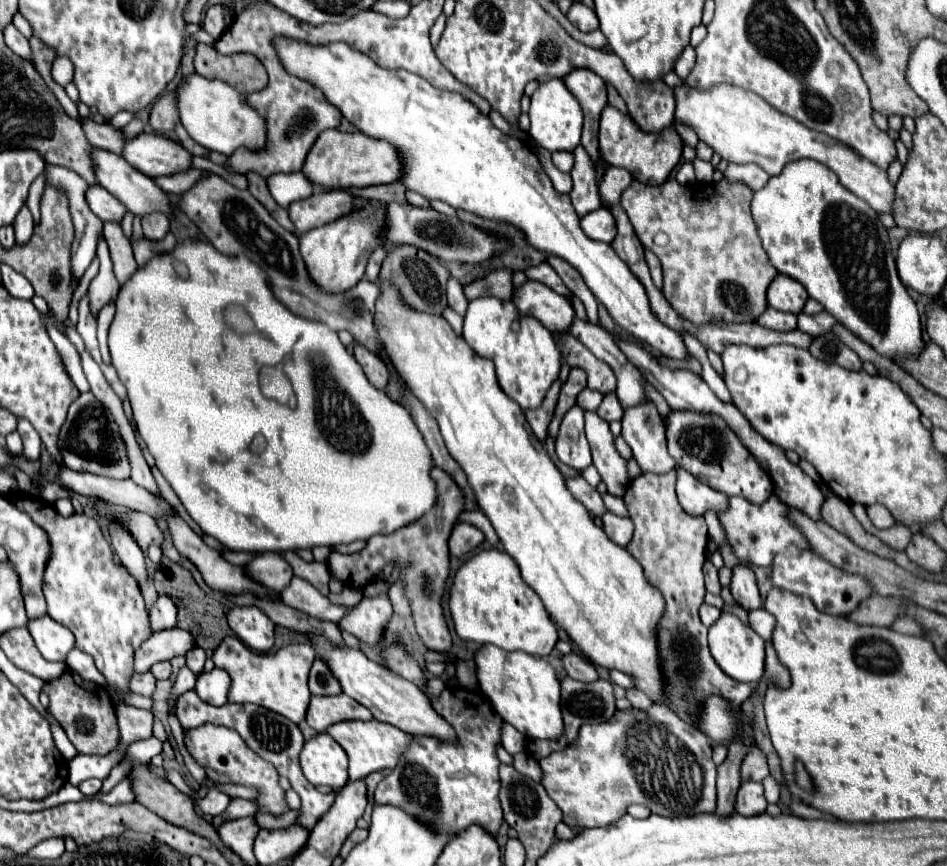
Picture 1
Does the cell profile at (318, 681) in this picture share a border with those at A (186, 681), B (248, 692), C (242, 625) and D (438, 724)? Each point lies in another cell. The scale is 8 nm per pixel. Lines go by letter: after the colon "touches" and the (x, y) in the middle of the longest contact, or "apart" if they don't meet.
A: apart
B: touches (308, 676)
C: apart
D: touches (332, 671)

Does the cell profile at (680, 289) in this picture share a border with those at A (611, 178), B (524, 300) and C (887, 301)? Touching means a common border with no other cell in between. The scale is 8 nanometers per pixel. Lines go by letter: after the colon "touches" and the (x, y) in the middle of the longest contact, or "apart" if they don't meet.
A: touches (624, 190)
B: apart
C: touches (758, 235)

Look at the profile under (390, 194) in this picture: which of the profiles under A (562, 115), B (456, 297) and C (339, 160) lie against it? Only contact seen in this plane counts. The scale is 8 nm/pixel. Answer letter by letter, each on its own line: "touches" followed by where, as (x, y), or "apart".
A: apart
B: apart
C: touches (372, 184)

